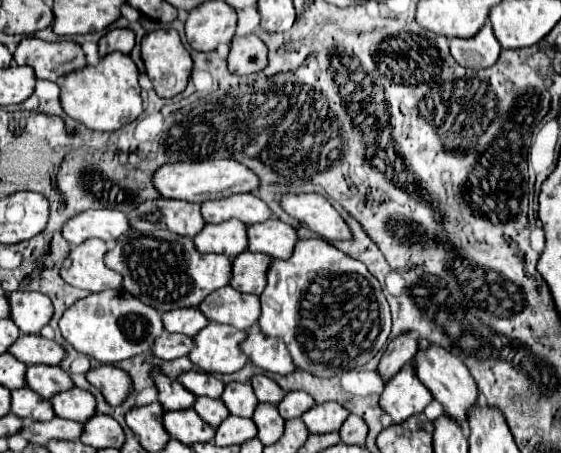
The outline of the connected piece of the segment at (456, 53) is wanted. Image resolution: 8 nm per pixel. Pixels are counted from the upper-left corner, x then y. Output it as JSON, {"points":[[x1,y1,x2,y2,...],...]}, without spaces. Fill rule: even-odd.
{"points":[[486,22,482,26,482,30,472,36,472,38,452,38,450,40,450,52,452,58,464,66,464,68,472,68,472,70,480,70,480,68,490,68,496,64,498,56,500,56,500,42,496,40,490,22]]}

